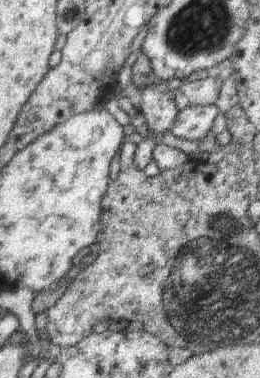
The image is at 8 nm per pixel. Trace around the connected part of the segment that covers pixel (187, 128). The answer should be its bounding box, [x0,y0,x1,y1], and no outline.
[168,105,219,140]

